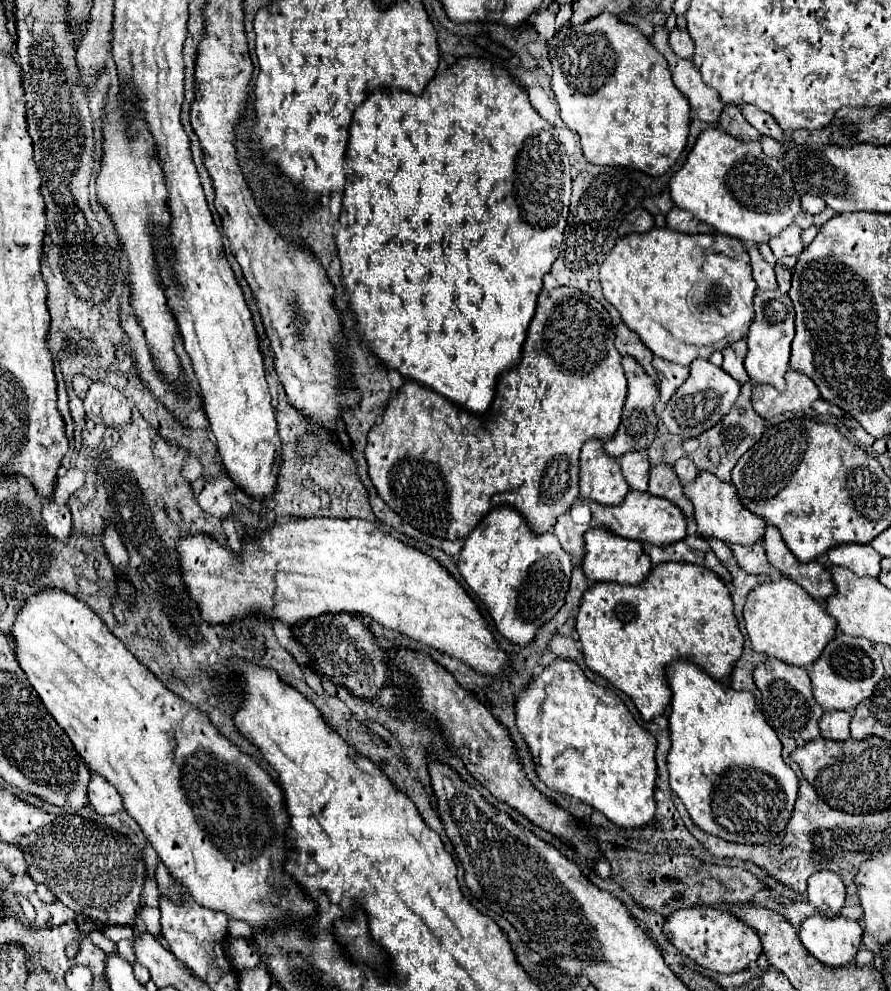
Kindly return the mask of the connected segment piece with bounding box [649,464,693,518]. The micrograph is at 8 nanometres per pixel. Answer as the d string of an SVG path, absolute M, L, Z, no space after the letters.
M657 464L651 468L649 472L649 494L653 496L661 496L671 500L675 506L679 506L683 510L683 514L687 518L691 518L693 514L693 504L691 500L685 496L679 478L673 472L671 464Z

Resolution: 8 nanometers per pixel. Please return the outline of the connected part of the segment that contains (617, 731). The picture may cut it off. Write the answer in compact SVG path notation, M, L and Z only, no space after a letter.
M557 658L551 662L527 690L517 696L515 702L517 726L529 744L529 750L537 762L539 778L553 790L573 796L595 810L603 812L611 822L623 828L641 828L655 816L655 736L639 726L619 694L589 682L583 670L573 660Z

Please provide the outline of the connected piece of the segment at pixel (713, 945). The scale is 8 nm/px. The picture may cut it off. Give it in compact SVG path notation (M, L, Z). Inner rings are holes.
M691 906L673 912L663 926L663 932L669 936L673 946L695 960L699 966L719 972L719 974L737 974L747 970L761 956L761 940L751 926L733 916L731 912L723 912L709 906Z

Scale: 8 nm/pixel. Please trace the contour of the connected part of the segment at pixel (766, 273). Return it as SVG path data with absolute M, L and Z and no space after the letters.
M755 246L749 248L749 256L751 256L751 266L753 266L753 280L757 282L759 290L775 290L777 280L775 280L773 266L763 260L763 256L759 254Z

